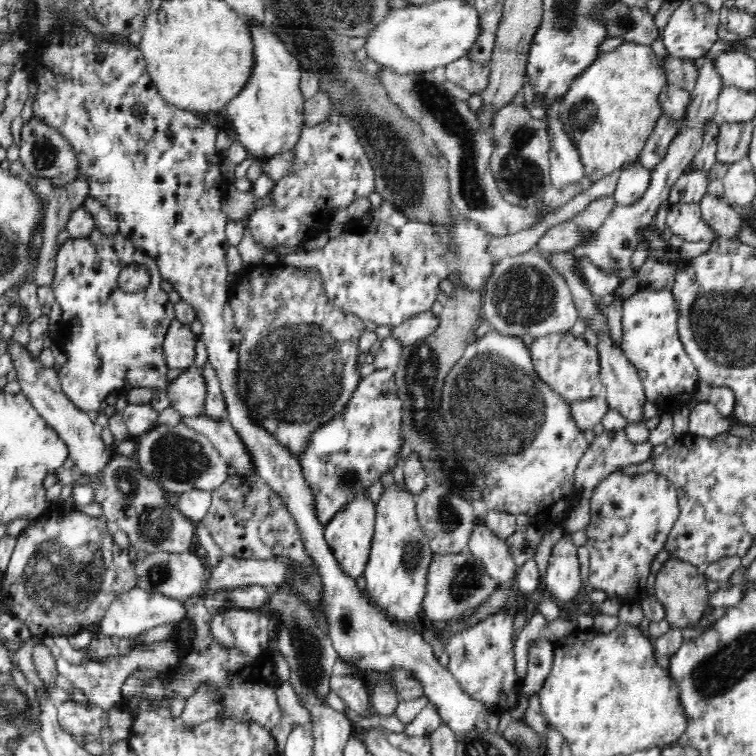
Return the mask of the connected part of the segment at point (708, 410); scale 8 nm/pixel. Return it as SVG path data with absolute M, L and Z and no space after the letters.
M698 400L695 408L689 412L689 431L700 438L716 438L728 432L730 420L721 415L708 400Z

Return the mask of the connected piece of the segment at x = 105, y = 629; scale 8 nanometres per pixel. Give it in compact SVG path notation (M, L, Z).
M134 588L129 592L120 594L116 600L106 609L105 615L98 622L97 631L106 635L136 635L168 624L179 621L186 616L186 608L182 601L164 597L162 594L144 591L142 588Z

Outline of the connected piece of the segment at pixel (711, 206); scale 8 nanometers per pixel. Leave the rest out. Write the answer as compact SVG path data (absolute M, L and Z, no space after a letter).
M706 192L699 205L702 218L713 231L716 231L718 237L738 240L743 215L736 213L724 197L713 196Z

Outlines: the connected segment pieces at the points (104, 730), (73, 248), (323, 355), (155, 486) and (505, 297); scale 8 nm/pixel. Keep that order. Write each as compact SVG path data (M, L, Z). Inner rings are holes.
M72 699L64 701L57 707L57 719L66 733L77 738L87 734L104 739L111 736L107 713L92 703L82 705Z
M95 228L92 234L70 237L59 246L54 259L51 284L55 300L62 309L55 338L62 344L68 358L57 373L64 394L80 410L98 411L100 402L105 400L106 396L114 392L126 393L132 388L152 388L154 408L158 412L171 406L168 395L170 380L166 377L169 366L164 356L163 340L170 323L175 318L175 308L167 293L161 290L161 280L162 276L156 261L136 249L130 239L120 232L106 234ZM132 263L145 266L150 273L150 279L140 291L127 293L118 286L117 280L122 268Z
M260 264L260 268L249 268L245 270L233 283L229 292L229 303L234 313L234 322L237 332L240 333L240 346L237 347L237 370L235 388L239 400L247 408L248 416L252 421L264 428L265 432L272 434L276 441L284 447L293 457L297 459L307 450L311 442L312 434L320 427L339 416L348 402L351 401L352 393L355 392L362 378L359 369L356 369L356 358L358 358L358 339L366 330L364 320L357 316L346 316L340 307L331 302L326 294L323 280L318 269L310 267L293 267L284 265L284 268L268 268L268 265Z
M115 454L104 474L98 479L86 479L76 473L76 469L60 466L53 474L62 485L90 484L93 486L95 502L102 506L104 517L108 522L115 522L121 532L126 533L135 550L144 553L171 552L182 554L190 551L194 542L195 528L193 522L183 516L176 506L168 503L165 490L158 483L147 478L140 471L132 457Z
M535 247L534 249L512 257L498 259L493 263L492 271L489 272L489 278L483 284L483 304L485 319L500 334L509 337L521 338L532 336L540 338L541 335L552 334L552 331L570 330L577 320L577 310L573 301L572 290L564 280L555 266L548 262L548 257L543 256Z

